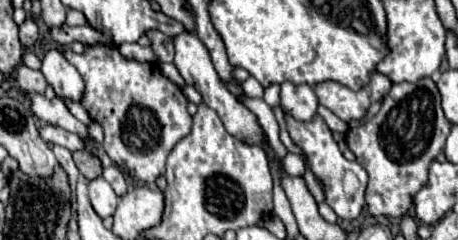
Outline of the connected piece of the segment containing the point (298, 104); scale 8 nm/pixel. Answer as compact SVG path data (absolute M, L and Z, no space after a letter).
M281 84L281 108L285 114L293 116L295 120L309 122L317 114L317 96L311 86L301 84Z

